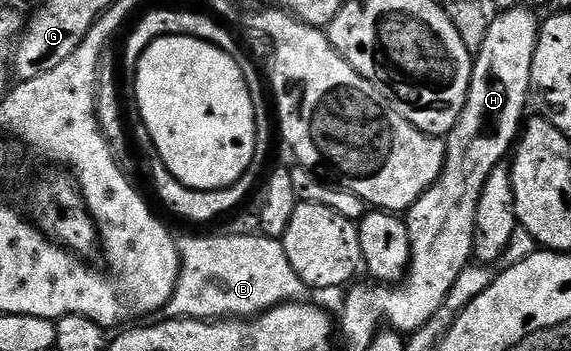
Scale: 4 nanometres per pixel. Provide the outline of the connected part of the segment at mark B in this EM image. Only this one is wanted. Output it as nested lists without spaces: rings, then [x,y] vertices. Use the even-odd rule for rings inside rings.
[[[231,233],[228,235],[228,237],[187,237],[184,239],[184,241],[180,240],[178,242],[179,246],[179,278],[177,279],[177,287],[173,291],[173,295],[169,299],[169,303],[167,304],[167,308],[165,310],[166,316],[171,319],[186,319],[188,321],[218,321],[220,319],[250,319],[253,317],[258,317],[259,314],[267,312],[268,309],[276,309],[279,305],[286,305],[288,303],[299,303],[304,300],[303,297],[305,295],[308,296],[309,290],[307,288],[307,284],[305,284],[302,279],[297,275],[297,271],[293,271],[293,267],[291,264],[289,264],[289,255],[285,255],[285,247],[283,246],[282,240],[276,239],[274,237],[264,237],[262,235],[254,235],[255,237],[250,237],[249,234],[243,233]]]

